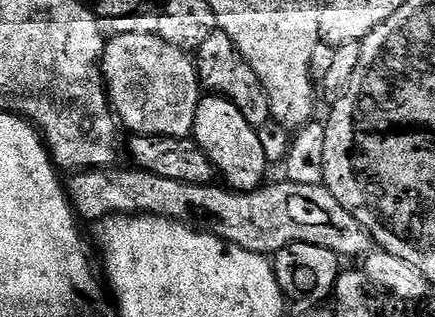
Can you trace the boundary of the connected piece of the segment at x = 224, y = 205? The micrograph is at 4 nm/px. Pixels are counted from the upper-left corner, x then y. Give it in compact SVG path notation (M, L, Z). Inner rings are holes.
M136 168L119 169L77 170L68 177L71 179L66 179L67 199L84 223L94 224L112 216L156 214L159 218L184 222L186 226L217 236L229 244L237 244L254 254L268 256L289 244L300 242L317 244L329 248L334 254L348 254L358 259L373 246L364 226L357 224L355 217L341 208L337 196L322 184L281 180L272 186L264 184L257 190L240 192L222 185L169 180Z

